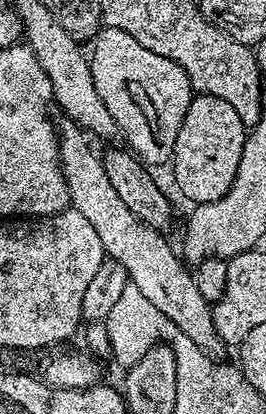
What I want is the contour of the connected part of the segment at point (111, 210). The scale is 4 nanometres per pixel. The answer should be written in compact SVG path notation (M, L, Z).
M62 116L59 119L56 122L58 163L62 166L62 175L70 193L70 206L78 210L80 216L85 216L88 224L92 224L96 236L100 236L103 255L111 262L119 262L126 269L129 285L140 288L140 293L152 305L160 308L160 312L164 312L164 316L168 316L168 320L172 320L176 328L180 328L180 332L192 340L192 344L211 356L217 355L217 350L224 346L222 337L214 327L211 307L208 302L206 306L206 298L201 288L194 283L193 276L186 271L187 265L179 251L170 247L165 233L152 229L132 216L132 211L120 201L120 196L104 172L99 151L90 147L91 139L82 127L71 118Z

